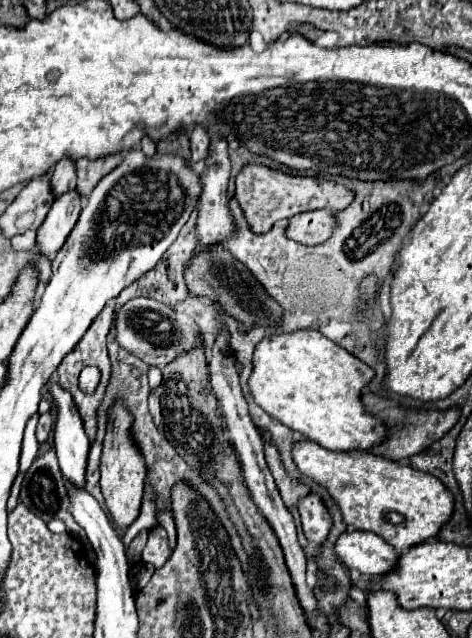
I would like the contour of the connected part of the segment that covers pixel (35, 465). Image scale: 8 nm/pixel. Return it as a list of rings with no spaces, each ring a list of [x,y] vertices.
[[[45,391],[43,398],[51,405],[50,413],[53,422],[50,436],[48,436],[48,440],[46,440],[46,444],[48,444],[50,448],[48,448],[48,450],[44,450],[42,454],[38,454],[38,456],[34,458],[34,462],[32,462],[30,470],[28,470],[28,472],[26,472],[26,476],[24,476],[24,482],[22,482],[22,492],[20,492],[20,500],[22,500],[28,508],[32,508],[32,512],[34,512],[36,516],[44,518],[46,522],[50,522],[50,520],[62,520],[62,522],[66,524],[66,530],[68,530],[74,538],[78,538],[80,542],[84,542],[84,544],[86,544],[86,552],[94,558],[94,548],[88,544],[88,538],[86,538],[84,528],[80,528],[80,524],[72,518],[72,514],[70,514],[70,510],[68,510],[68,508],[70,508],[70,496],[68,496],[66,480],[64,480],[64,476],[62,476],[62,472],[60,472],[60,466],[58,466],[56,450],[54,450],[54,424],[56,424],[57,408],[55,407],[53,398],[48,391]]]

